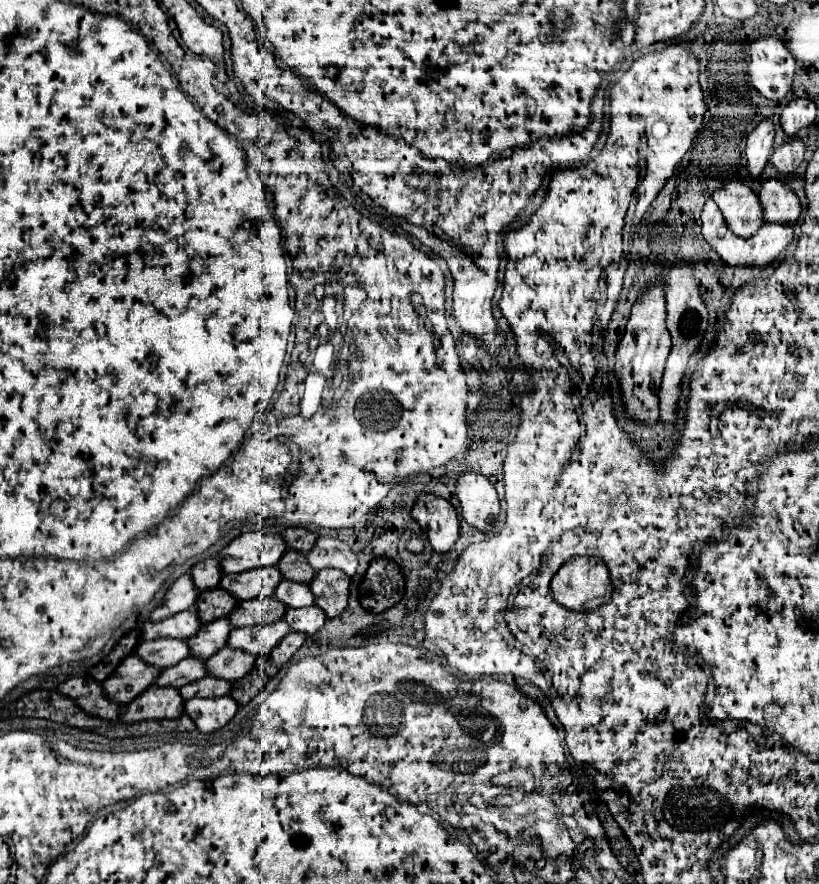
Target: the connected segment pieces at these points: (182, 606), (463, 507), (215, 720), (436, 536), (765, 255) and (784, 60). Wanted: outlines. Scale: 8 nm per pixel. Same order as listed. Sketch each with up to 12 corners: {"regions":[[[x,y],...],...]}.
{"regions":[[[182,574],[166,592],[150,620],[164,620],[192,610],[198,588],[190,574]],[[478,472],[458,478],[460,516],[490,532],[500,502],[490,480]],[[232,696],[192,698],[184,712],[200,732],[228,724],[238,710]],[[422,494],[412,518],[434,552],[446,554],[460,538],[456,508]],[[718,206],[702,210],[702,238],[730,268],[770,266],[794,238],[762,224],[752,238],[726,228]],[[780,36],[750,42],[750,84],[784,100],[796,58]]]}

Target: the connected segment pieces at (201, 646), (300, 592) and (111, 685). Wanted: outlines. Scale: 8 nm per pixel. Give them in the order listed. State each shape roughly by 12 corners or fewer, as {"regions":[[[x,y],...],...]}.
{"regions":[[[228,618],[204,624],[188,638],[192,656],[208,660],[228,644]],[[282,580],[274,596],[288,608],[312,606],[308,584]],[[132,654],[102,682],[130,704],[156,682],[160,668]]]}

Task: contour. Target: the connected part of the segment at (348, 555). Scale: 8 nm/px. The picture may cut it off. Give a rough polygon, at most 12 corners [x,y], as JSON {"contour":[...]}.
{"contour":[[320,536],[306,554],[312,568],[356,574],[358,556],[342,540]]}

